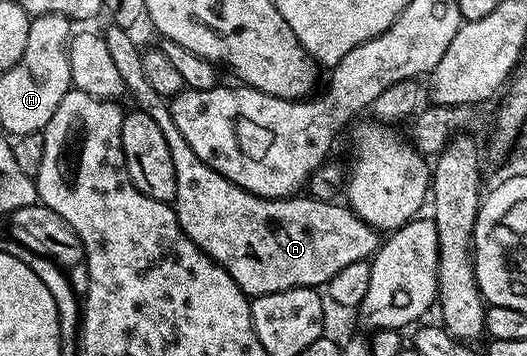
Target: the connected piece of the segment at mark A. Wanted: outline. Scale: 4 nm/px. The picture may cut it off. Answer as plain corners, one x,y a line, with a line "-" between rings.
110,24
107,29
101,35
108,46
108,54
116,65
116,74
120,74
126,92
134,95
134,100
138,103
135,105
146,112
148,118
156,122
156,126
160,126
164,134
164,142
168,142
168,150
172,154
172,166
176,170
176,190
172,207
184,234
188,234
188,238
196,242
201,252
209,254
234,279
236,286
240,286
240,290
247,298
272,294
289,288
325,286
340,270
344,270
344,266
352,266
352,262
370,260
373,257
380,243
379,229
367,224
353,208
345,203
342,205
338,204
339,202
316,200
306,194
283,196
281,200
269,200
263,196
253,196
251,192
228,182
228,178
212,170
212,166
208,166
190,149
184,134
176,130
176,122
170,113
167,97
156,94
156,90
152,90
152,85
148,83
148,77
144,74
143,49
138,48
137,42
130,37
131,29
121,28
115,24

